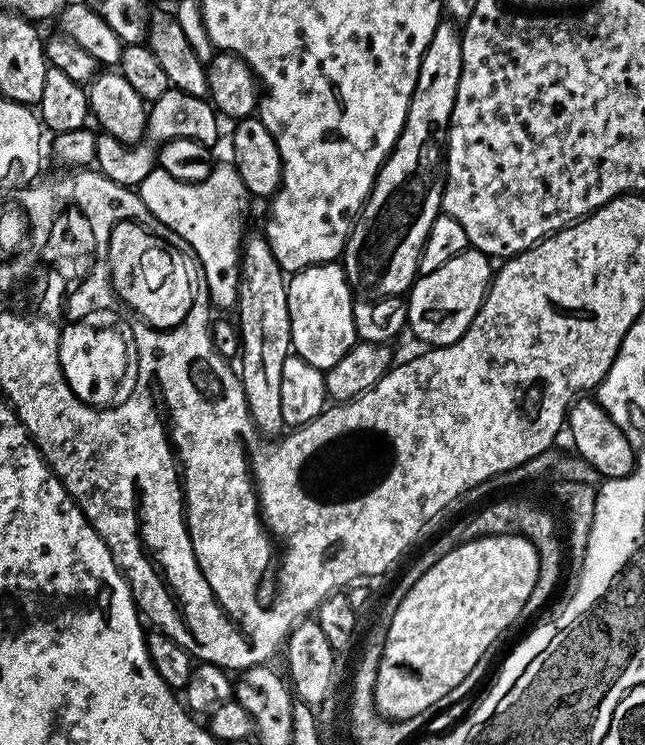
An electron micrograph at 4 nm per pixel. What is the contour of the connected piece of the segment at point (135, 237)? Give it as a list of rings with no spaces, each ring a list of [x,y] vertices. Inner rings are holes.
[[[144,215],[118,222],[108,232],[106,243],[108,250],[107,271],[110,273],[110,288],[120,300],[124,299],[141,321],[155,326],[157,329],[171,329],[183,322],[195,303],[196,296],[202,291],[202,273],[196,255],[185,240],[178,234],[158,222],[158,218]]]

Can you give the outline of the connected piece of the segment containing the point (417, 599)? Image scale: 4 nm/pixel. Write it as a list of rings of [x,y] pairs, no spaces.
[[[517,534],[478,537],[458,545],[457,548],[450,551],[450,554],[442,554],[442,558],[438,558],[438,562],[434,562],[434,566],[430,566],[430,570],[426,570],[426,574],[422,574],[422,578],[418,578],[418,582],[414,582],[414,586],[406,594],[406,598],[402,598],[398,610],[392,616],[384,649],[380,651],[380,665],[378,666],[376,687],[374,689],[374,703],[381,717],[388,720],[416,720],[420,718],[423,712],[430,711],[443,696],[450,695],[479,666],[480,659],[491,650],[492,643],[519,618],[520,611],[527,604],[529,606],[530,601],[533,599],[535,583],[538,582],[538,570],[538,550],[526,537]]]

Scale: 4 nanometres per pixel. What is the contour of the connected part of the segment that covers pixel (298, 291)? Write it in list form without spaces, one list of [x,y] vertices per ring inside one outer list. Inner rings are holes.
[[[333,262],[304,268],[291,273],[288,280],[290,334],[292,352],[310,366],[326,370],[334,366],[358,342],[354,326],[354,290],[348,284],[343,263]]]

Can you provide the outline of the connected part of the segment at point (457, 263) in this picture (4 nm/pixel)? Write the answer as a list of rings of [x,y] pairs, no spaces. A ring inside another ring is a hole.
[[[469,246],[462,254],[450,258],[439,270],[425,276],[417,275],[415,284],[407,293],[408,327],[424,346],[441,348],[458,342],[474,322],[482,302],[492,287],[494,264],[490,257]]]

